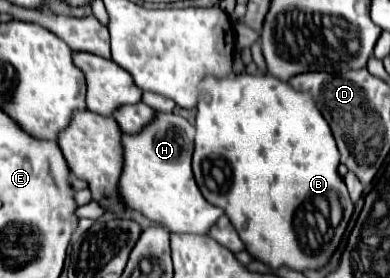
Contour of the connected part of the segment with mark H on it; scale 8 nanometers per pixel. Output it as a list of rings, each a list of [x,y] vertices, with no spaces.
[[[158,114],[154,126],[130,138],[124,134],[124,172],[122,196],[130,202],[130,210],[142,212],[146,218],[170,228],[176,234],[206,236],[224,210],[204,200],[192,174],[194,126],[176,114]]]

